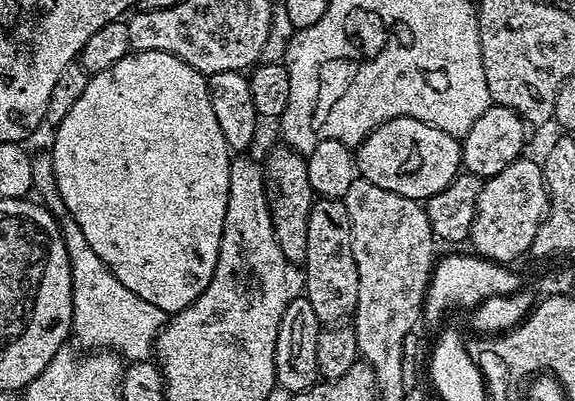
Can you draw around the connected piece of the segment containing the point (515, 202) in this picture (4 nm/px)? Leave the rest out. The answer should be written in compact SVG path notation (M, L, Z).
M529 156L518 158L512 164L508 164L508 168L504 168L504 172L485 179L482 183L482 191L478 197L474 223L468 239L469 245L474 245L473 253L494 262L513 263L513 258L520 257L526 249L529 251L533 247L534 237L538 235L538 228L542 225L549 209L550 195L546 188L546 178L542 175L541 165L537 161L534 163Z

